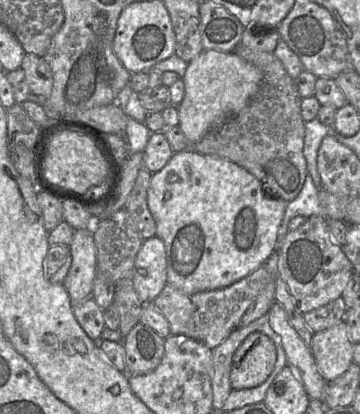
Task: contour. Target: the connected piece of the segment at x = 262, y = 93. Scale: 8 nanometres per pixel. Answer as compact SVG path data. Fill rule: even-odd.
M241 43L234 52L244 60L255 65L262 73L262 80L256 94L239 113L210 130L191 148L198 153L228 159L245 168L262 184L263 191L270 197L278 197L286 202L296 198L307 176L307 164L303 154L305 121L302 118L301 101L296 80L293 79L282 62L273 52L258 51Z

